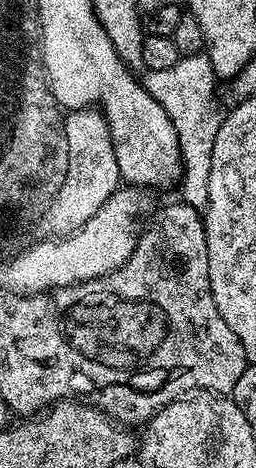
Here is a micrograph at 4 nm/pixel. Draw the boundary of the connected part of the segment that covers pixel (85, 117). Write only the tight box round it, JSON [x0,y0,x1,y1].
[43,108,122,236]

